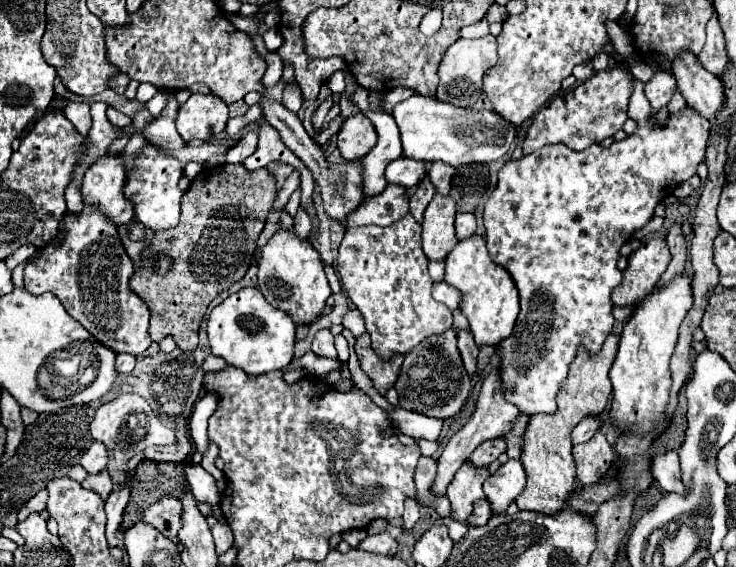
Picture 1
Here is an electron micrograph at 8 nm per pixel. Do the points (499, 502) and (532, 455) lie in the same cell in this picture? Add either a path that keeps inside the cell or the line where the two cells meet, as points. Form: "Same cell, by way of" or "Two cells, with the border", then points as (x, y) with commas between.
Two cells, with the border (515, 502), (515, 499), (519, 495), (521, 495), (521, 493), (525, 490), (526, 487), (526, 473), (521, 458)

